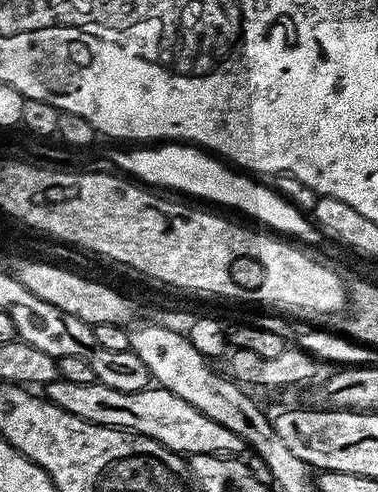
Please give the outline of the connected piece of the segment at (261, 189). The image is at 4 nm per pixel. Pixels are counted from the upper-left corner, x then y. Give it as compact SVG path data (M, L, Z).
M179 137L179 139L177 139L177 141L169 141L169 139L167 139L167 145L165 145L165 147L161 147L161 149L159 149L159 151L153 151L153 153L141 153L141 151L137 151L137 153L135 153L135 151L133 151L133 155L127 155L127 153L113 153L113 151L103 151L103 153L104 153L104 156L105 156L106 158L108 158L108 160L109 160L110 162L112 162L113 165L118 165L118 167L116 166L116 168L117 168L118 170L126 169L126 171L125 171L125 170L121 170L121 171L124 171L126 174L134 173L134 175L133 175L133 174L129 174L129 175L132 175L134 178L142 177L142 179L141 179L141 178L137 178L137 179L140 179L142 182L150 181L150 183L149 183L149 182L145 182L145 183L148 183L150 186L153 186L153 185L170 185L170 187L173 188L173 189L182 189L182 191L185 192L185 193L194 193L194 195L197 196L197 197L206 197L206 199L209 200L209 201L218 201L219 204L221 204L221 205L230 205L230 207L233 208L233 209L242 209L242 211L245 212L247 216L249 216L249 217L254 217L255 220L257 220L257 221L262 221L262 223L265 224L265 225L270 225L270 227L269 227L269 226L265 226L265 227L268 227L270 230L276 231L278 234L281 234L281 235L288 235L290 238L298 237L298 239L297 239L297 238L293 238L293 239L296 239L298 242L306 241L306 243L305 243L305 242L301 242L301 243L304 243L306 246L309 246L309 245L317 245L317 244L320 243L320 241L323 241L323 234L322 234L321 230L318 229L317 226L316 226L316 224L314 224L314 222L313 222L312 220L310 220L310 218L309 218L308 216L306 216L306 214L305 214L304 212L302 212L302 210L298 209L296 205L290 205L289 202L285 200L285 198L280 197L280 195L279 195L278 193L273 193L272 191L270 191L269 188L267 188L266 185L264 185L264 183L262 183L260 180L254 179L252 176L249 176L249 175L242 175L240 172L234 171L232 168L230 168L230 166L229 166L228 164L222 163L220 160L218 160L218 158L217 158L216 156L210 155L208 152L202 151L200 148L194 147L194 146L190 143L190 141L187 140L187 139L181 139L181 137Z

